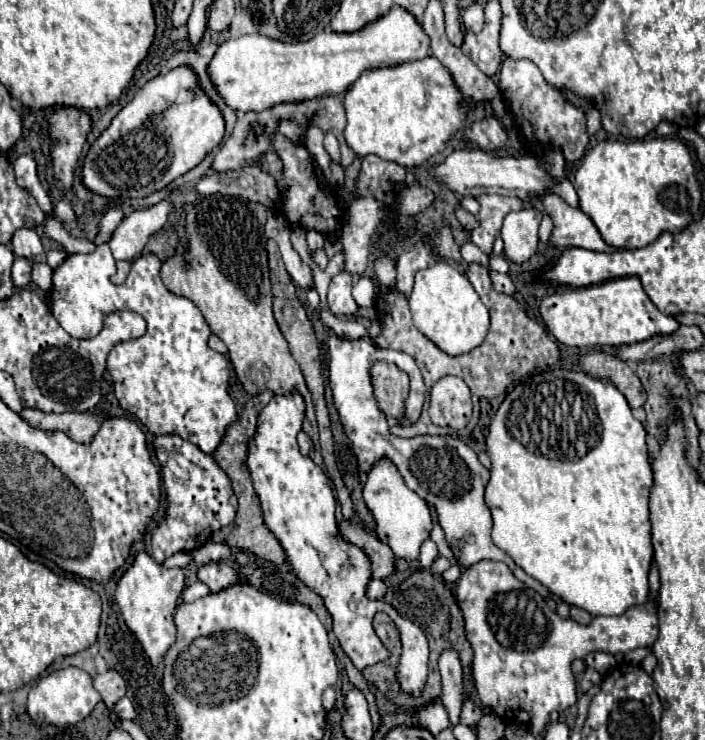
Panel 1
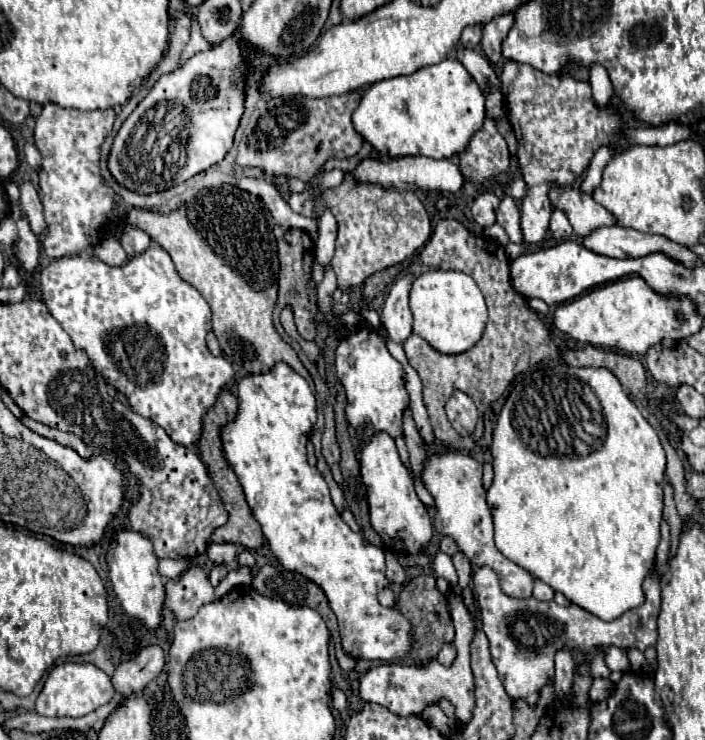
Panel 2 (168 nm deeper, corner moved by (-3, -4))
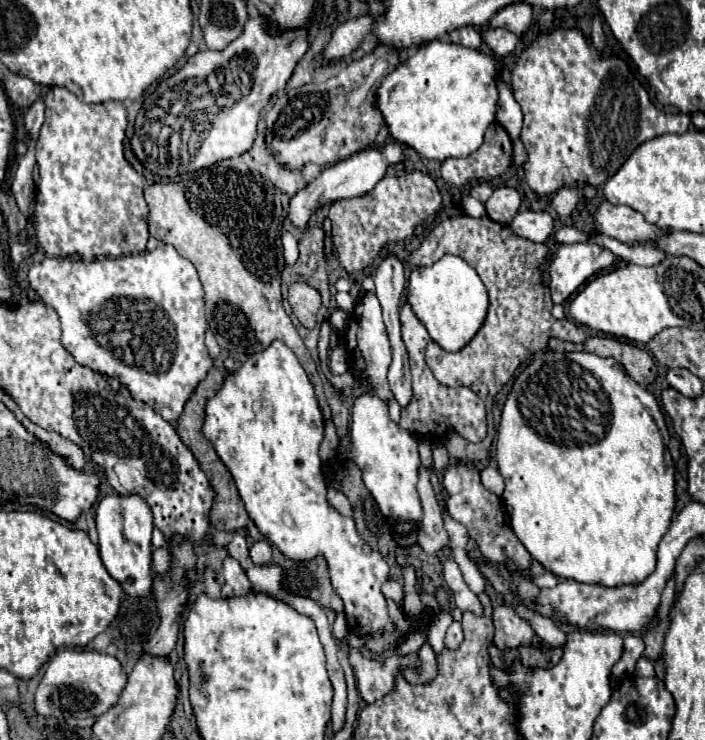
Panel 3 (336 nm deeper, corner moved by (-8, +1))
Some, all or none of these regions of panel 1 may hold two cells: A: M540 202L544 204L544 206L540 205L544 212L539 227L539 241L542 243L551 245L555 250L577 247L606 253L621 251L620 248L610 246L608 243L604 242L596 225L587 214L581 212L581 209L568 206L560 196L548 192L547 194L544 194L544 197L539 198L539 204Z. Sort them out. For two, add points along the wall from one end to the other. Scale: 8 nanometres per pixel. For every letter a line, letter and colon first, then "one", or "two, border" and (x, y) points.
A: two, border (544, 214), (551, 218), (553, 224), (548, 243)

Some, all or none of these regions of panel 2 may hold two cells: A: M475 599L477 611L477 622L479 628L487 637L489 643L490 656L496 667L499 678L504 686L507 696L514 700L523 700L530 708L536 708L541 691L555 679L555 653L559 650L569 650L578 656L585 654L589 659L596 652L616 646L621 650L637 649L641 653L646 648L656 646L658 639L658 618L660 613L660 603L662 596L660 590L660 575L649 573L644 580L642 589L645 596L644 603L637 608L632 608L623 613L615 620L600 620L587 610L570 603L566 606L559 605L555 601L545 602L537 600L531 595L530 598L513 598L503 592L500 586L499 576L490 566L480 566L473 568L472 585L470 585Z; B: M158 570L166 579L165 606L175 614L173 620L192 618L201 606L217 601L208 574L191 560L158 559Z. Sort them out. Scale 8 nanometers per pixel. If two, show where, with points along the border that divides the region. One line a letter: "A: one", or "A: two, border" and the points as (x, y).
A: one
B: two, border (192, 563), (174, 580), (166, 580)

